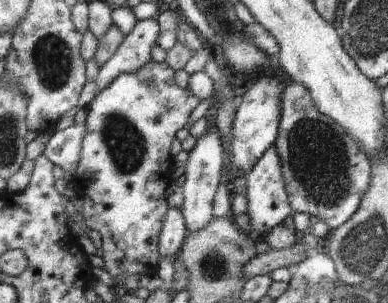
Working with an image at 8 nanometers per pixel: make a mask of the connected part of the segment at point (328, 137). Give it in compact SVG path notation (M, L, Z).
M290 82L284 89L274 146L280 159L284 186L293 213L315 215L319 220L323 220L331 231L353 217L370 186L370 157L339 124L316 108L307 88L299 82Z

